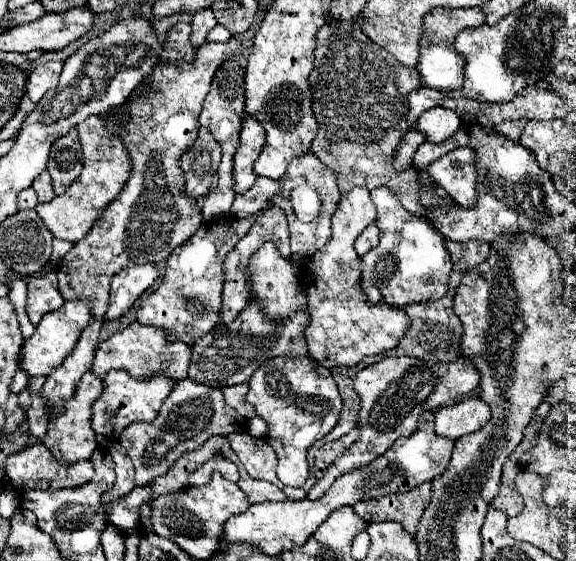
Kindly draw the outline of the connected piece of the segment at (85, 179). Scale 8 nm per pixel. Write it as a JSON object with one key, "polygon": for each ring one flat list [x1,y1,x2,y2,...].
{"polygon":[[89,116,83,124,79,124,79,138,83,146,83,170,79,178,65,194,55,196,51,202,37,204,35,208,49,232,55,238,69,242,81,240,93,228,101,212,111,204,111,200,117,198,131,174,131,156,117,132,107,126,105,116]]}

